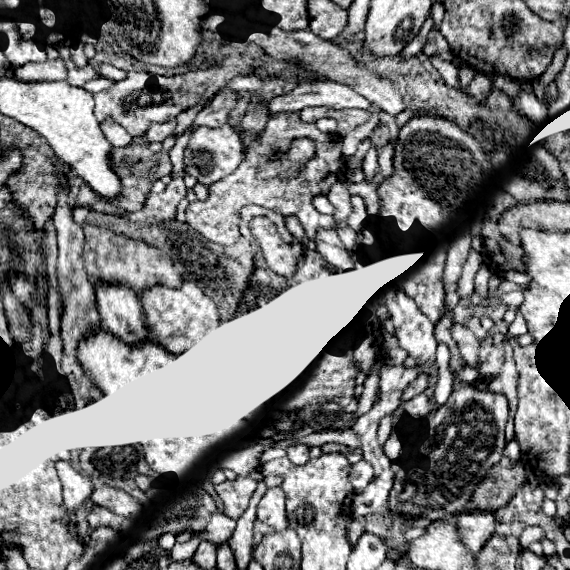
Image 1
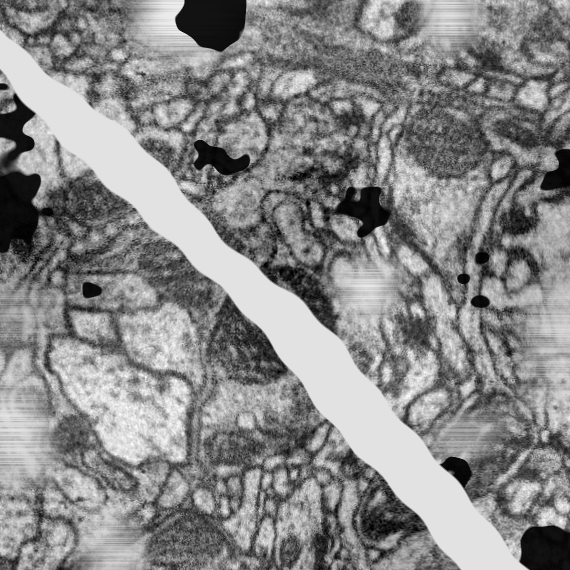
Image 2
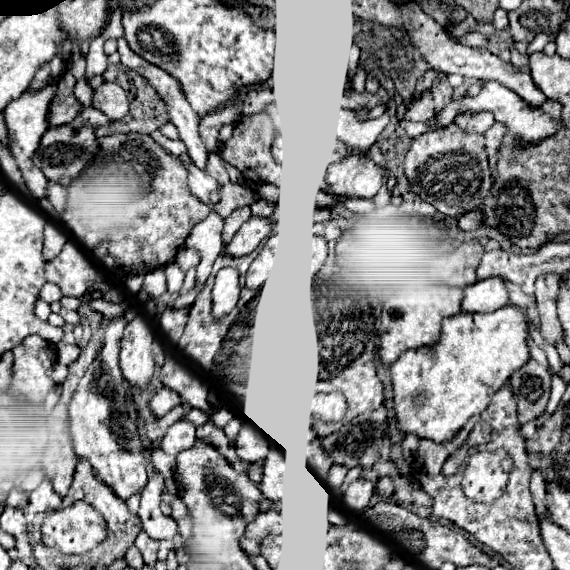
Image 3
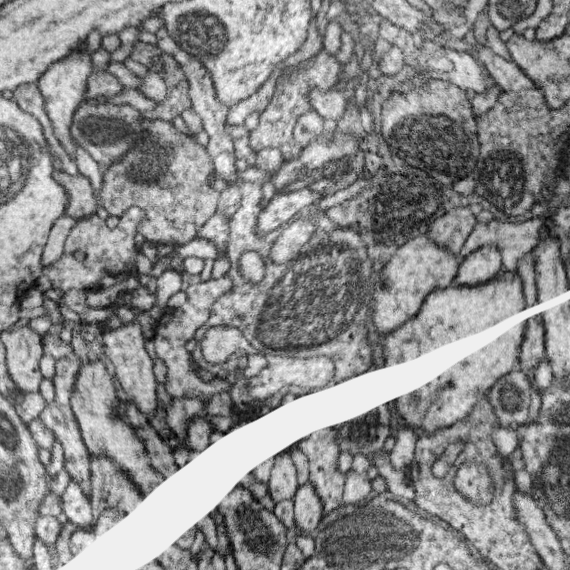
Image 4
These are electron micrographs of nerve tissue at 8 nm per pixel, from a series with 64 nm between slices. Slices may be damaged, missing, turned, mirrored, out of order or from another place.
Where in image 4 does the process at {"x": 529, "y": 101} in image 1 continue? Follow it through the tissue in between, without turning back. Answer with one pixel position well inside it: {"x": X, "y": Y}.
{"x": 62, "y": 88}

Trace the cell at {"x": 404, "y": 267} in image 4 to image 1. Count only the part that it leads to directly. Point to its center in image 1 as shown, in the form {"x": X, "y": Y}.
{"x": 185, "y": 321}

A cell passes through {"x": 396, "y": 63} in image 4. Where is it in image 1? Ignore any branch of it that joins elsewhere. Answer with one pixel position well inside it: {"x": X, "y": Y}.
{"x": 158, "y": 133}

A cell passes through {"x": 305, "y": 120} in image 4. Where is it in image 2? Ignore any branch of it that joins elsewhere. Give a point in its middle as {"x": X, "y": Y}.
{"x": 272, "y": 111}

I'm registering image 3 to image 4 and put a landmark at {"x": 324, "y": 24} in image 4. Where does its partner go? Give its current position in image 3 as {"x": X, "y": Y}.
{"x": 364, "y": 62}

